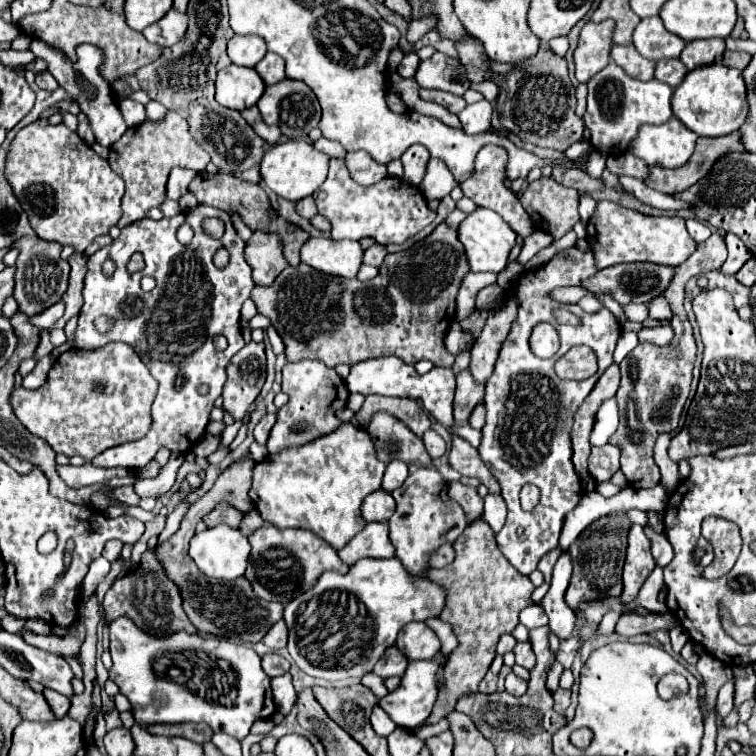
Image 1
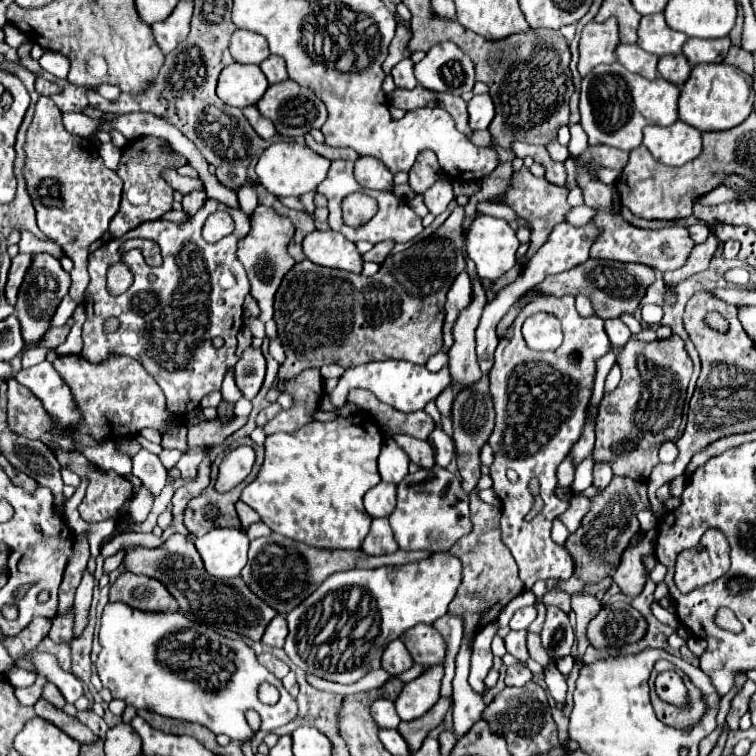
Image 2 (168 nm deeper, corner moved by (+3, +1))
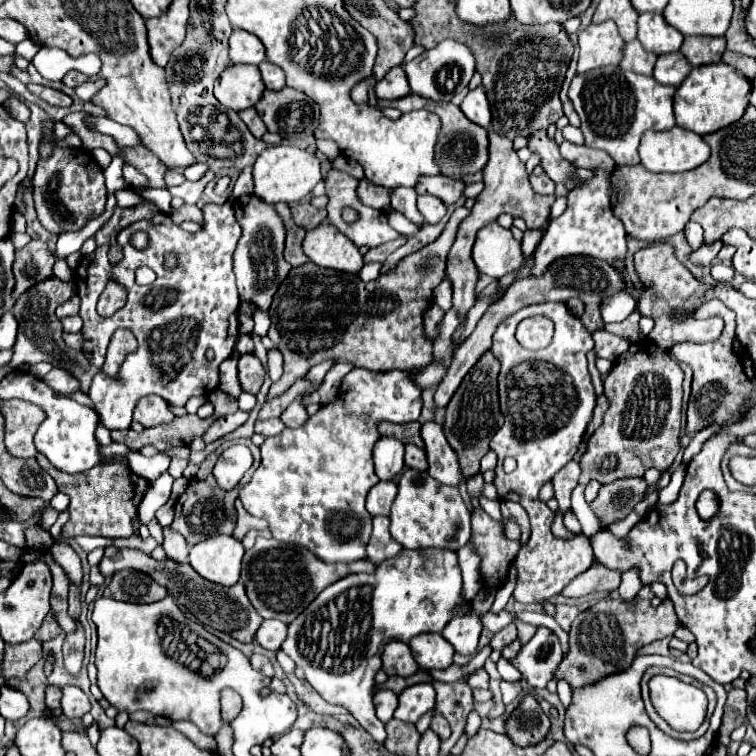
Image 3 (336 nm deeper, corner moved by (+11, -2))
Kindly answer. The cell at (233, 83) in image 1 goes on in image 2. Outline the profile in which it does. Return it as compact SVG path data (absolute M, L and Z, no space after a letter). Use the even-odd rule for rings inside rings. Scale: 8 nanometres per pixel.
M230 64L222 70L218 80L218 96L236 108L246 108L256 104L268 88L268 80L260 66L254 64Z

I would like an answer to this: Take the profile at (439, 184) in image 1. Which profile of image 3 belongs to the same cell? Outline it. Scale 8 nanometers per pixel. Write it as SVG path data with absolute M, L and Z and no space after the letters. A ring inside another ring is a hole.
M420 195L418 211L424 215L426 223L438 223L446 215L446 205L442 199L438 199L434 195Z

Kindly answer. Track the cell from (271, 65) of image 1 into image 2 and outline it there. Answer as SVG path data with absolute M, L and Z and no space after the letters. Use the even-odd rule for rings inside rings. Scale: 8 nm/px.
M270 56L260 64L262 72L266 74L270 84L278 84L288 80L288 70L286 70L286 62L280 56Z

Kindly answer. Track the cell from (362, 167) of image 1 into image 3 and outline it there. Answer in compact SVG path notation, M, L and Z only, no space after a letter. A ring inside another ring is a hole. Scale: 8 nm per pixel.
M362 179L358 185L358 197L362 203L366 203L374 209L380 209L380 211L390 209L390 189L368 183L366 179Z

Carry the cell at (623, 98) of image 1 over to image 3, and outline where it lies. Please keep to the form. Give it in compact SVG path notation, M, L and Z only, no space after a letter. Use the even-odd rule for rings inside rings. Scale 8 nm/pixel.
M600 67L576 75L568 89L568 97L580 115L580 129L586 147L606 151L618 165L640 163L638 143L646 129L672 129L676 125L672 111L674 87L660 85L654 77L624 71L620 67Z

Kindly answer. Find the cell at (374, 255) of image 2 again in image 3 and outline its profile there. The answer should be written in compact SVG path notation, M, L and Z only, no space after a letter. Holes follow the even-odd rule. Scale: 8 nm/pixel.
M406 237L396 239L396 241L388 241L388 243L378 245L378 247L374 247L374 249L368 249L368 253L364 255L364 261L366 261L366 263L370 263L370 261L384 263L386 257L388 257L392 251L396 251L400 245L404 245L404 243L406 243Z

